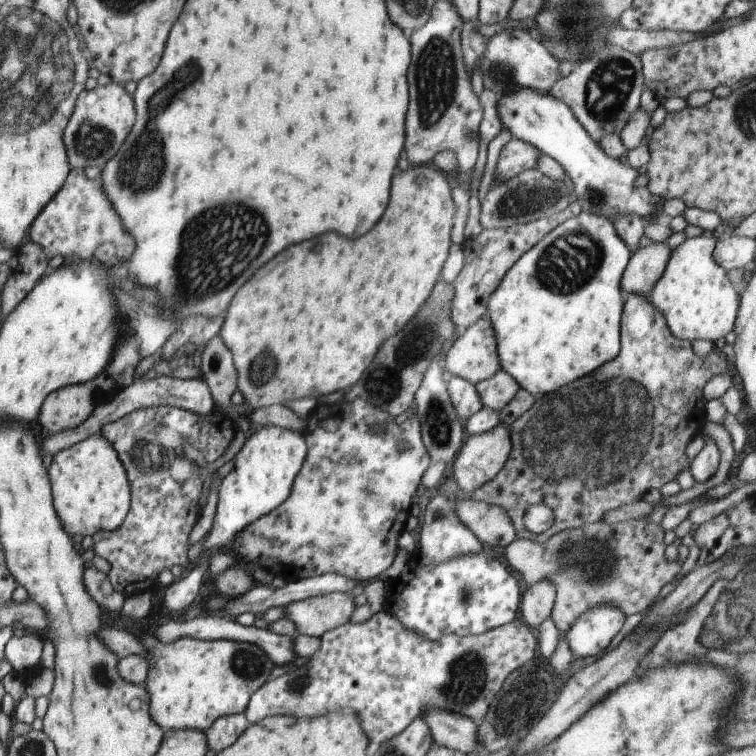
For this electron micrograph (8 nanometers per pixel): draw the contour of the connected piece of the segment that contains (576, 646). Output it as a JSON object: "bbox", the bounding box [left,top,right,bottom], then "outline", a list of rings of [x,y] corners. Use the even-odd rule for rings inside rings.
{"bbox":[567,605,627,658],"outline":[[[614,605],[588,609],[567,630],[567,641],[575,656],[586,658],[606,650],[620,632],[627,616]]]}

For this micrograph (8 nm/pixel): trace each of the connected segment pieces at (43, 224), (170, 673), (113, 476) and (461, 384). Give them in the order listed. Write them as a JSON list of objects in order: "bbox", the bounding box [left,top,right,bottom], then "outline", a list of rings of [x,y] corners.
[{"bbox":[27,169,137,267],"outline":[[[74,169],[70,171],[68,180],[64,188],[45,206],[42,213],[34,220],[27,240],[39,244],[47,256],[48,260],[54,256],[64,256],[80,258],[94,263],[104,263],[106,267],[117,265],[127,261],[136,250],[137,243],[131,237],[129,231],[125,229],[113,201],[106,194],[105,187],[99,179],[86,177],[84,169]]]},{"bbox":[138,636,276,730],"outline":[[[138,636],[147,648],[149,664],[145,687],[149,691],[149,713],[153,721],[164,730],[196,729],[208,730],[213,722],[222,717],[242,714],[250,697],[270,678],[276,666],[258,645],[231,640],[200,640],[182,637],[171,643],[163,643],[151,636]]]},{"bbox":[49,434,131,539],"outline":[[[102,434],[55,454],[49,473],[57,514],[75,539],[116,530],[124,522],[131,507],[131,484],[115,446]]]},{"bbox":[446,375,483,420],"outline":[[[448,375],[446,382],[449,397],[460,418],[466,420],[483,407],[475,384],[456,375]]]}]

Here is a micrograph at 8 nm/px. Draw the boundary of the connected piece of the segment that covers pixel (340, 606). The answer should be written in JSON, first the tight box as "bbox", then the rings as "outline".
{"bbox":[284,592,356,638],"outline":[[[339,592],[310,597],[303,601],[287,604],[284,607],[284,617],[295,624],[298,634],[321,638],[325,632],[350,622],[350,615],[356,608],[353,599],[353,597]]]}

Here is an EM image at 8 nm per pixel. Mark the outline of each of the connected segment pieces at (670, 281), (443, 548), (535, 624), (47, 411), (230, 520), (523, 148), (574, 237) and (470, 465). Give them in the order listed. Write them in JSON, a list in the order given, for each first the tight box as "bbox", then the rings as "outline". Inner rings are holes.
[{"bbox":[648,237,739,343],"outline":[[[713,237],[687,238],[683,244],[671,252],[670,260],[666,265],[664,274],[654,285],[648,295],[649,301],[663,314],[668,328],[679,339],[710,340],[715,343],[724,338],[735,327],[735,320],[739,309],[739,293],[733,287],[733,282],[728,278],[727,271],[713,259],[713,250],[717,241]]]},{"bbox":[417,496,483,565],"outline":[[[441,496],[431,498],[424,510],[420,542],[417,546],[418,562],[424,565],[438,564],[449,558],[464,557],[483,550],[482,541],[457,517],[455,512],[455,499]]]},{"bbox":[519,579,557,631],"outline":[[[542,579],[529,586],[522,594],[519,606],[523,621],[535,631],[551,616],[556,597],[557,590],[551,580]]]},{"bbox":[37,385,94,434],"outline":[[[70,385],[50,393],[37,426],[50,434],[80,426],[94,412],[94,396],[86,385]]]},{"bbox":[188,426,307,563],"outline":[[[277,426],[254,427],[235,455],[234,468],[218,486],[217,511],[213,519],[212,531],[204,540],[196,543],[188,554],[188,563],[198,562],[200,553],[217,546],[226,546],[237,539],[237,534],[257,521],[261,516],[276,510],[291,493],[294,479],[302,468],[307,455],[304,431],[283,429]]]},{"bbox":[494,137,543,181],"outline":[[[512,137],[500,152],[494,179],[505,181],[521,172],[536,169],[543,155],[534,145]]]},{"bbox":[487,210,633,397],"outline":[[[581,210],[578,216],[565,220],[548,234],[545,234],[526,254],[523,254],[501,280],[498,288],[491,294],[487,304],[487,316],[491,320],[497,338],[497,351],[501,368],[504,369],[524,390],[539,397],[554,392],[584,375],[594,372],[599,366],[614,360],[621,349],[621,316],[626,294],[621,289],[621,280],[633,254],[627,242],[618,236],[612,219]]]},{"bbox":[453,423,512,496],"outline":[[[498,423],[492,430],[470,435],[453,462],[454,478],[458,486],[469,496],[474,489],[486,484],[505,466],[512,447],[509,426],[504,423]]]}]

